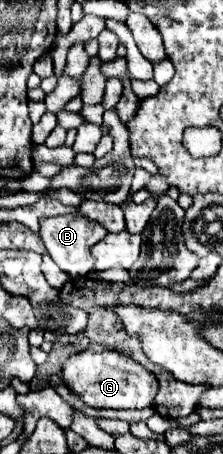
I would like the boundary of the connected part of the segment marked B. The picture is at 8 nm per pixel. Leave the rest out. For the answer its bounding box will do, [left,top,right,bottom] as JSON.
[40,214,108,278]

